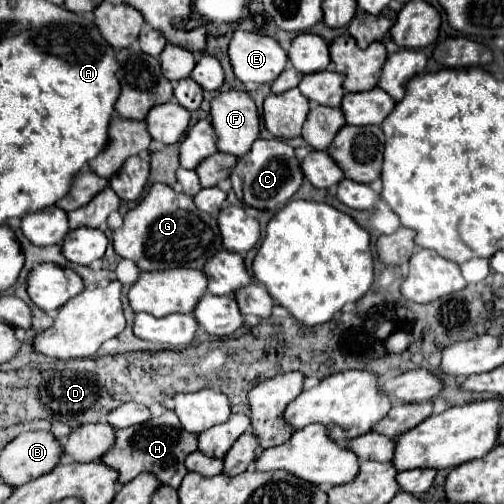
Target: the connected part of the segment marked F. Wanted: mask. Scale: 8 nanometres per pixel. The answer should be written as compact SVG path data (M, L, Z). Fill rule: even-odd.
M223 91L211 101L211 125L217 135L217 151L241 157L259 137L259 113L245 91Z

